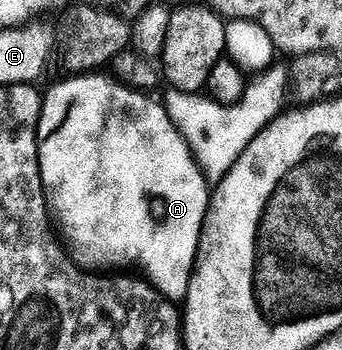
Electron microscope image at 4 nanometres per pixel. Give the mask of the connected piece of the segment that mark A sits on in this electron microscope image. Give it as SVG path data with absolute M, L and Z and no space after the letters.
M47 91L43 100L43 116L39 118L39 172L43 178L43 189L50 214L57 215L63 229L64 242L76 243L74 253L69 255L71 261L79 257L75 262L77 267L81 266L83 259L87 259L87 263L105 263L105 273L125 271L127 267L140 267L145 273L143 275L147 283L151 284L164 300L182 300L187 293L188 283L196 265L199 239L202 237L203 223L209 210L209 184L194 155L191 154L188 140L177 130L173 119L171 123L170 117L161 108L150 107L149 103L131 103L131 99L127 99L125 103L119 103L119 107L123 109L111 109L111 99L103 99L103 107L107 107L103 115L69 115L67 111L59 111L59 107L67 107L67 103L59 103L59 99L63 99L63 91L59 91L59 95Z

